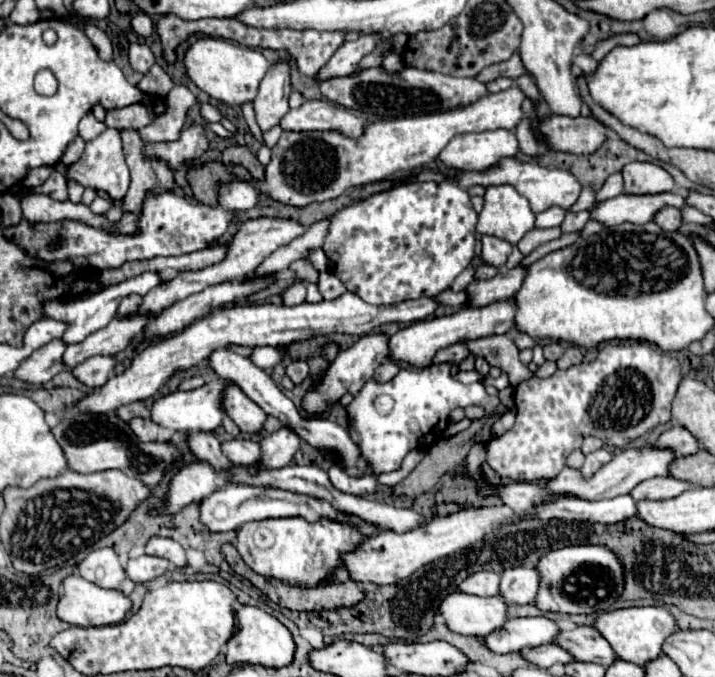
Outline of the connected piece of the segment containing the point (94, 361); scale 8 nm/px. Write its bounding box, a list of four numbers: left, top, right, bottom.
[71,356,117,388]

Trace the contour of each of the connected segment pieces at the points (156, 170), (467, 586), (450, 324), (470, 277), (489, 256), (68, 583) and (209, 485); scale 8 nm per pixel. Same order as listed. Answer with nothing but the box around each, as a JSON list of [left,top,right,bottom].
[[105,130,197,220],[459,572,501,596],[389,300,515,368],[451,266,475,292],[483,236,513,268],[57,576,133,626],[163,462,231,514]]

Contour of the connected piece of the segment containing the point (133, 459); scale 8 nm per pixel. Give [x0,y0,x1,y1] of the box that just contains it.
[53,414,183,486]

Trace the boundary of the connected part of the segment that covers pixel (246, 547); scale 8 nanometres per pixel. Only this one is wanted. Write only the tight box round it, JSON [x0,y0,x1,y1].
[235,516,367,588]

